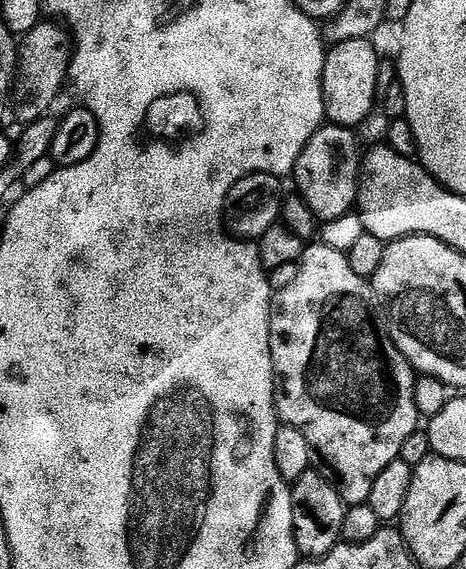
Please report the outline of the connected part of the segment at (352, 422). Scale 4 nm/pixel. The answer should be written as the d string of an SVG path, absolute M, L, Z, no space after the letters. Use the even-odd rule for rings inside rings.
M322 244L308 245L304 249L303 257L298 263L295 272L295 279L280 294L278 291L273 298L271 359L273 360L273 368L277 379L275 409L280 423L305 432L305 440L309 440L312 451L318 457L320 454L331 465L332 471L330 470L330 473L339 487L339 495L343 497L343 501L348 506L362 506L366 503L369 492L373 492L373 480L377 480L377 476L381 476L381 472L385 472L385 468L389 468L389 464L393 464L393 460L399 457L401 444L405 444L405 440L409 440L409 436L413 436L413 432L420 429L421 415L415 403L417 374L411 363L407 361L406 356L395 347L395 341L391 339L390 333L385 329L381 318L381 323L379 323L379 318L375 315L377 299L370 281L357 276L357 272L353 272L353 268L349 268L349 260L346 254L337 252L337 248L329 248Z

